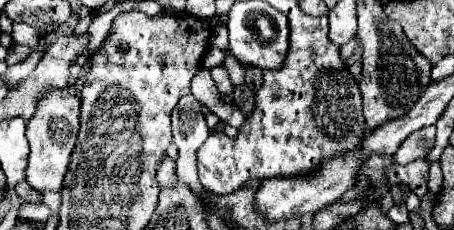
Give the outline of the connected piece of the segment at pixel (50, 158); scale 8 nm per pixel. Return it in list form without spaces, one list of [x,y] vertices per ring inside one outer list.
[[[65,89],[45,91],[45,95],[41,95],[41,99],[37,101],[35,115],[27,121],[27,141],[31,145],[31,155],[29,155],[29,165],[27,165],[27,183],[33,189],[61,191],[69,157],[77,141],[79,107],[81,107],[79,97],[69,95]]]

